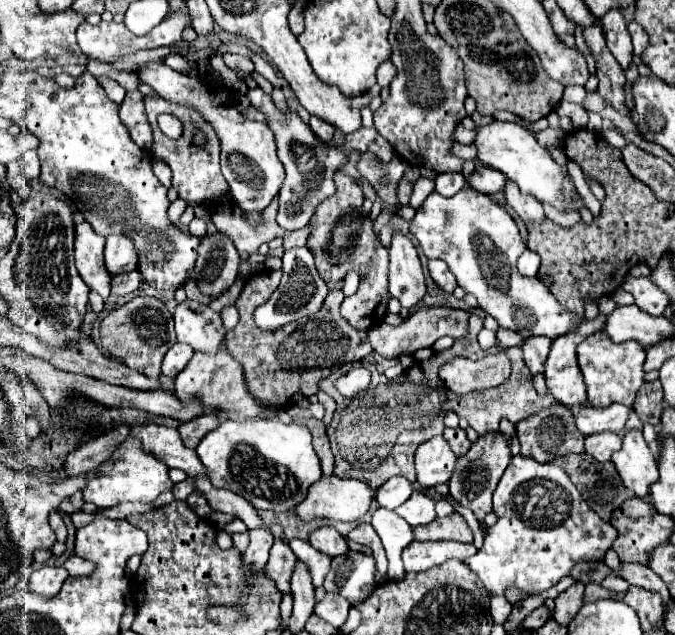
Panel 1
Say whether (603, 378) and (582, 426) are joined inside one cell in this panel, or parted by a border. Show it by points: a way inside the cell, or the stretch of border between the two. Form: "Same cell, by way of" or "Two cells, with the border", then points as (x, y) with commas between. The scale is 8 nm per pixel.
Two cells, with the border (587, 404), (594, 407), (607, 407), (611, 404), (617, 403), (623, 406), (628, 406), (630, 409)

